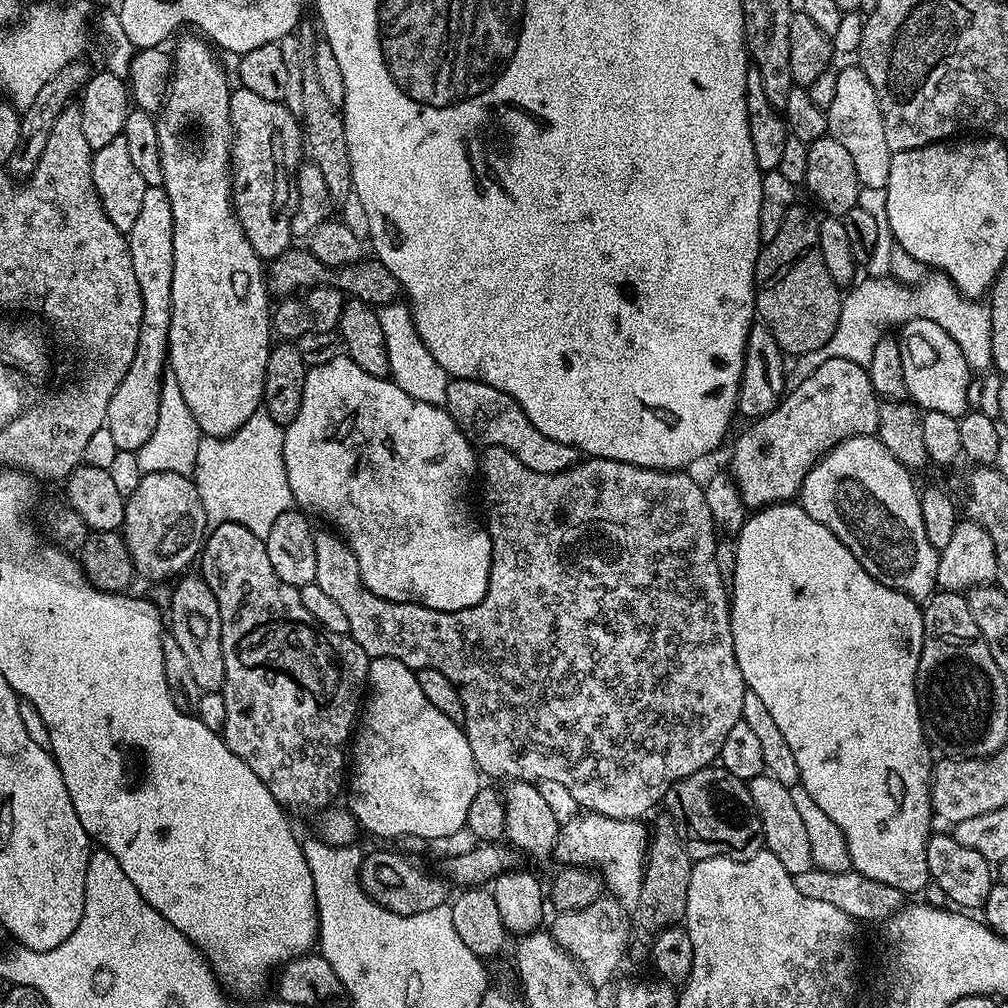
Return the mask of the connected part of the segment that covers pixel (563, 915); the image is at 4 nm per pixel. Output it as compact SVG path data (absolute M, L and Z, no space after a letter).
M608 894L601 895L600 899L580 910L556 912L553 915L550 931L554 942L558 942L558 946L562 946L562 950L572 956L584 972L584 977L597 990L611 982L612 975L619 970L624 956L626 960L630 939L628 940L628 920L624 916L627 916L625 909Z

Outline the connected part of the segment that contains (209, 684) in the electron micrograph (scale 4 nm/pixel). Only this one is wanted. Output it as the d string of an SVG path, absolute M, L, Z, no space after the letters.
M181 575L172 588L172 610L168 630L189 661L194 682L200 690L221 691L225 678L225 662L221 652L221 614L218 612L218 598L214 598L210 586L199 575L188 575Z

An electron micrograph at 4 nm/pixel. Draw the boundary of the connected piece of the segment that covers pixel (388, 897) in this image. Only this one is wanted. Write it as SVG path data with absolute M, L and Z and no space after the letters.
M368 852L364 857L360 867L360 885L366 890L366 894L374 902L378 902L381 908L390 910L394 914L409 916L410 914L422 914L422 910L434 910L442 906L449 899L448 888L450 884L443 875L431 872L428 868L423 868L416 860L411 860L408 856L399 856L396 852Z

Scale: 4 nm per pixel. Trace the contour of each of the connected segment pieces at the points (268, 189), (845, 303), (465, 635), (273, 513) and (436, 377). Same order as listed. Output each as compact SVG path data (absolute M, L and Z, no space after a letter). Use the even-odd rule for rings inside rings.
M236 86L230 98L230 122L232 123L232 143L230 159L232 162L232 207L240 219L242 230L254 242L256 253L261 261L271 262L283 252L293 247L292 219L296 213L298 190L296 189L296 169L306 156L304 134L297 113L291 112L288 105L270 98L262 98L251 90Z
M928 274L924 281L917 286L916 292L911 292L904 284L899 284L893 278L864 278L855 285L852 293L843 297L840 306L840 317L838 326L826 342L818 350L799 357L801 377L808 376L822 362L830 358L846 358L855 364L865 366L870 362L874 346L882 338L880 328L886 328L890 324L901 326L909 320L929 319L936 322L938 326L949 332L958 344L966 362L972 370L978 368L991 369L991 310L987 303L976 298L969 298L961 294L952 285L952 279L943 274ZM860 284L860 285L859 285ZM982 303L982 304L980 304Z
M502 446L485 447L478 456L478 476L479 479L484 479L484 500L488 503L486 527L488 529L488 537L492 543L492 565L490 566L488 589L482 598L482 602L478 602L477 605L470 606L468 609L460 609L457 612L435 612L424 608L420 604L409 603L407 608L405 608L405 605L398 601L388 601L386 598L376 597L363 584L362 574L358 570L358 558L354 558L354 554L348 549L348 544L344 541L343 536L332 530L327 530L328 532L317 531L314 535L315 584L322 586L323 592L346 613L348 635L352 637L354 642L358 642L358 646L362 646L362 650L369 658L397 659L398 662L404 663L410 669L433 668L442 674L446 674L446 678L450 678L450 682L458 690L458 698L464 707L462 727L468 734L470 750L474 754L474 762L485 777L505 776L503 779L508 782L513 780L558 782L560 785L566 786L566 790L570 790L570 795L574 798L574 802L581 809L597 812L608 818L640 820L644 818L644 815L655 804L659 805L663 801L664 795L670 790L670 786L674 786L674 782L678 782L698 770L715 765L722 750L722 742L726 742L726 734L730 734L730 730L734 730L734 726L741 723L742 720L742 702L744 701L746 689L744 687L744 679L742 678L742 670L738 670L738 658L734 658L734 638L732 637L732 627L730 626L730 592L724 586L721 575L718 574L717 563L715 562L718 529L716 521L713 520L710 514L710 506L706 506L706 498L704 497L701 481L696 481L694 477L687 476L688 474L684 470L661 472L659 468L643 468L630 462L607 460L601 456L581 459L572 468L562 470L558 474L538 474L534 470L522 466L522 462L518 462L518 458L514 458L514 454L510 450L506 450Z
M257 410L234 434L204 436L198 446L194 483L213 525L234 522L267 538L278 514L294 504L284 465L284 428L268 412Z
M407 303L381 304L378 308L382 322L382 338L386 338L386 358L388 376L401 387L410 398L418 402L443 406L446 402L446 386L449 382L448 371L438 366L438 358L426 350L422 338L412 321L412 310Z

